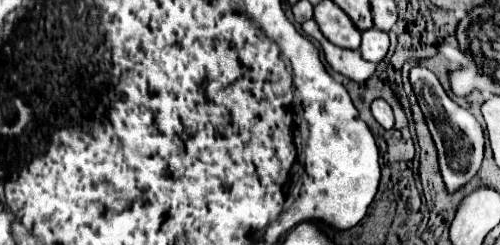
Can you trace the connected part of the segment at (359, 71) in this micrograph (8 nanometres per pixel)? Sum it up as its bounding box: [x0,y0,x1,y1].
[302,19,376,81]

